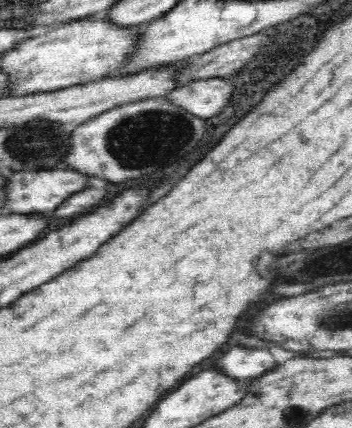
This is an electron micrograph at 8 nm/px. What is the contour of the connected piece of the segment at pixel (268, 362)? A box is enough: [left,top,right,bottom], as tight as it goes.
[216,346,278,380]

